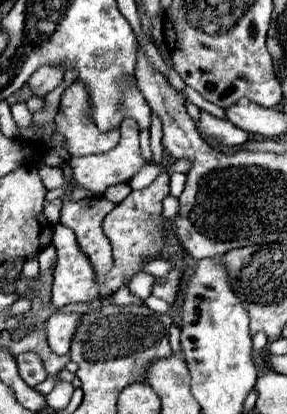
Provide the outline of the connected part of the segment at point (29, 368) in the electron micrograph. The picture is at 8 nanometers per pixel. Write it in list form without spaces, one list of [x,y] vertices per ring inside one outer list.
[[[32,352],[20,354],[16,358],[16,362],[18,362],[18,372],[20,372],[22,380],[28,386],[36,386],[36,384],[40,384],[48,376],[46,370],[44,370],[44,366],[42,366],[42,362],[40,362],[40,358],[34,356]]]

